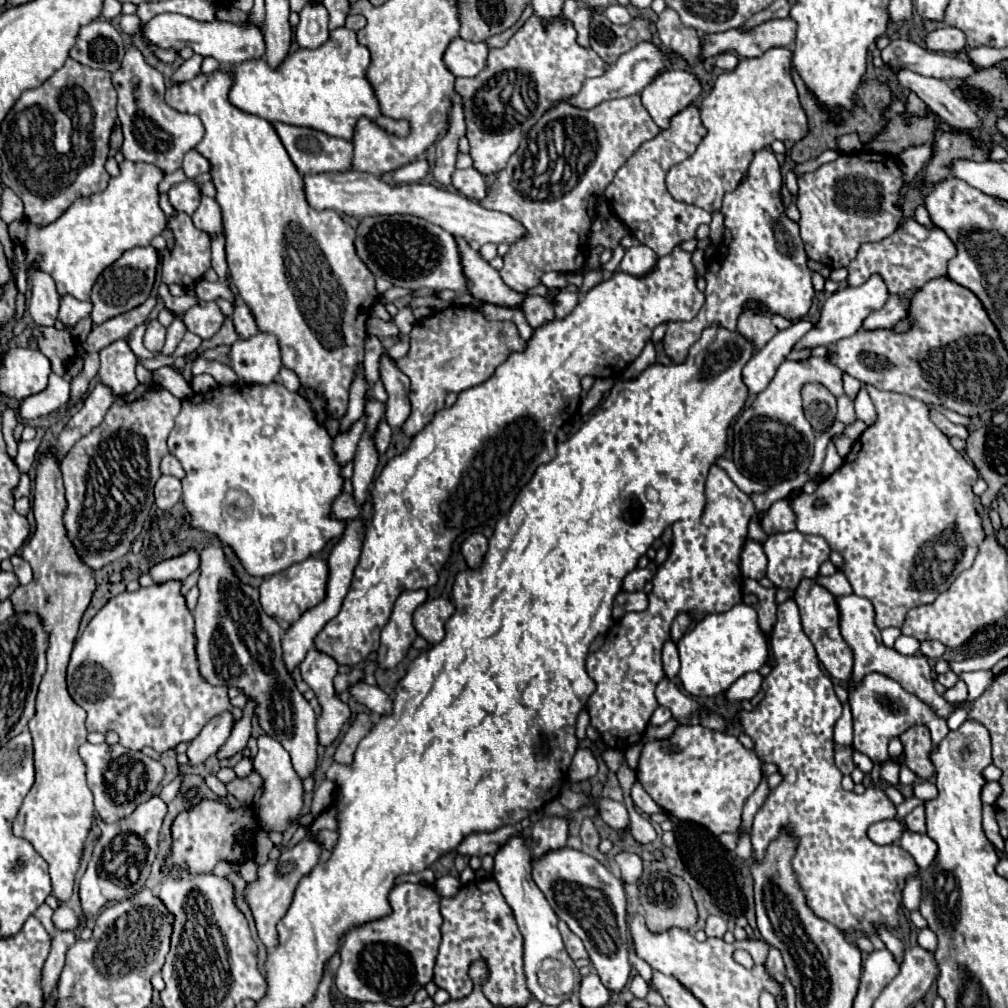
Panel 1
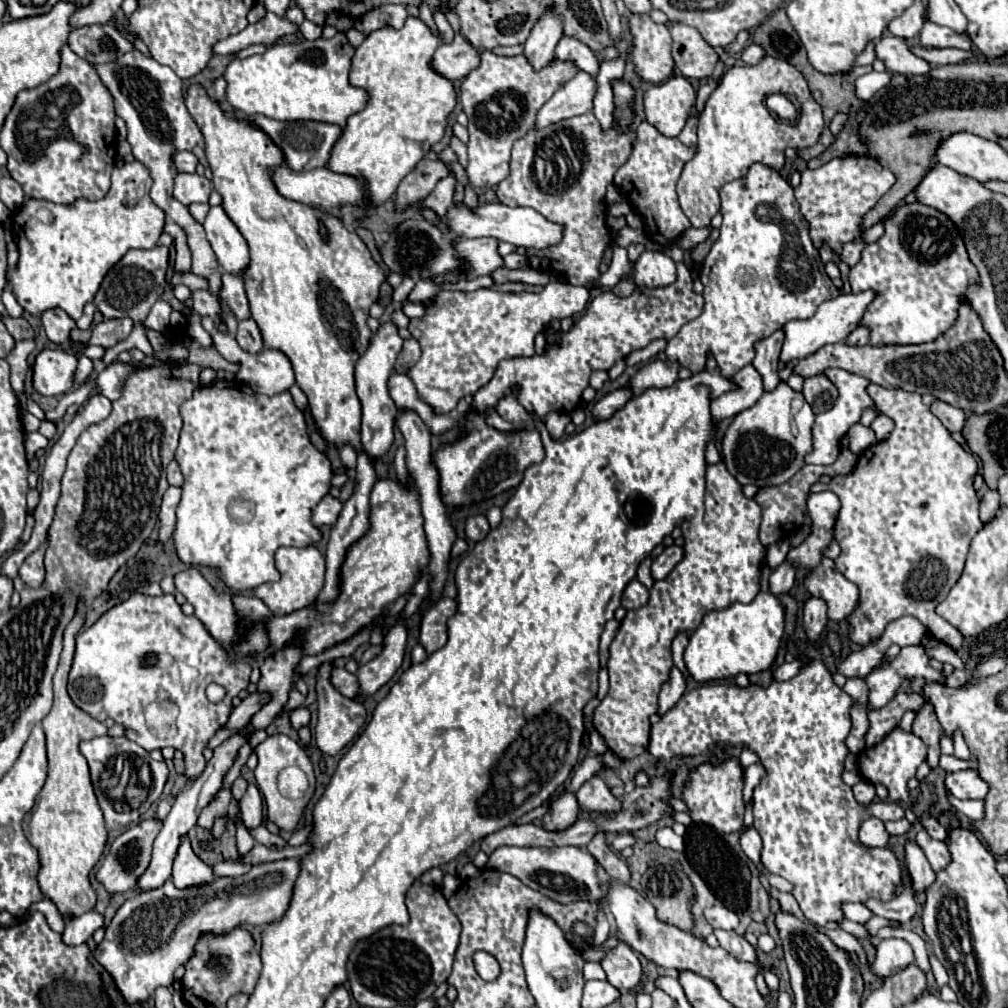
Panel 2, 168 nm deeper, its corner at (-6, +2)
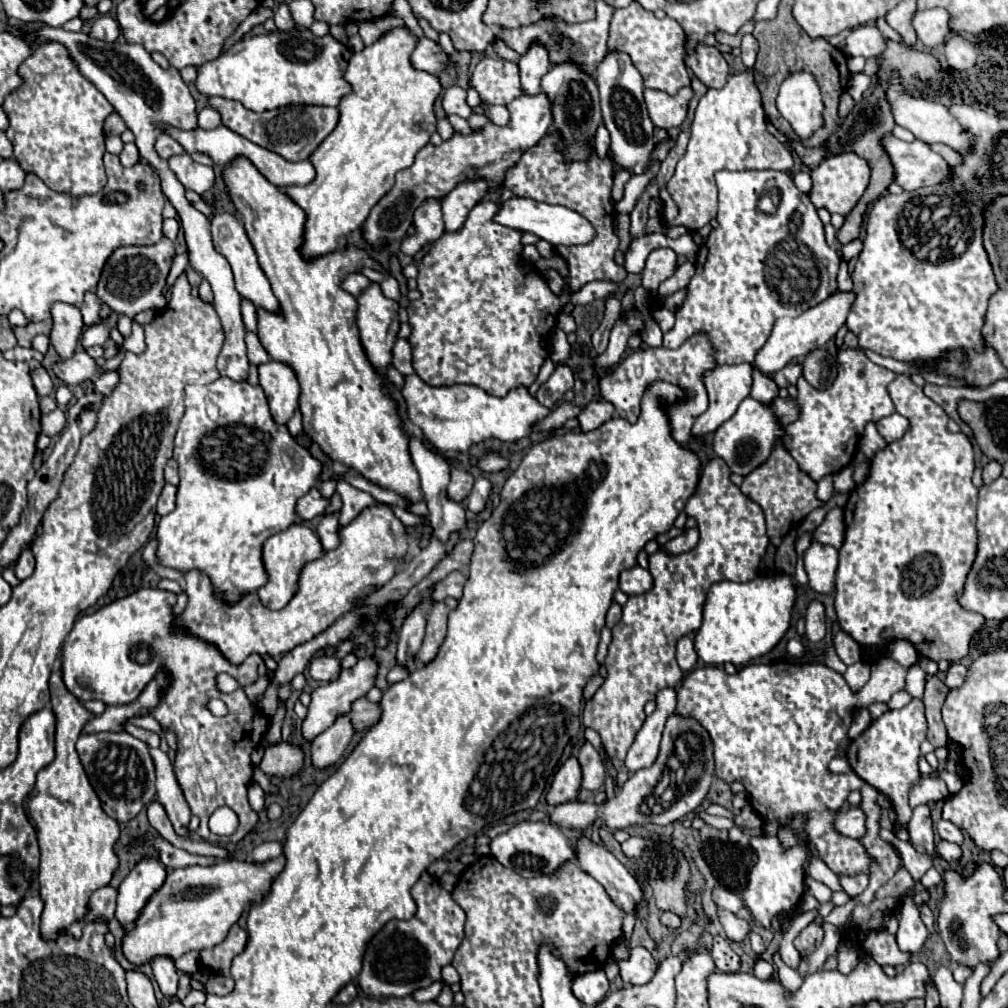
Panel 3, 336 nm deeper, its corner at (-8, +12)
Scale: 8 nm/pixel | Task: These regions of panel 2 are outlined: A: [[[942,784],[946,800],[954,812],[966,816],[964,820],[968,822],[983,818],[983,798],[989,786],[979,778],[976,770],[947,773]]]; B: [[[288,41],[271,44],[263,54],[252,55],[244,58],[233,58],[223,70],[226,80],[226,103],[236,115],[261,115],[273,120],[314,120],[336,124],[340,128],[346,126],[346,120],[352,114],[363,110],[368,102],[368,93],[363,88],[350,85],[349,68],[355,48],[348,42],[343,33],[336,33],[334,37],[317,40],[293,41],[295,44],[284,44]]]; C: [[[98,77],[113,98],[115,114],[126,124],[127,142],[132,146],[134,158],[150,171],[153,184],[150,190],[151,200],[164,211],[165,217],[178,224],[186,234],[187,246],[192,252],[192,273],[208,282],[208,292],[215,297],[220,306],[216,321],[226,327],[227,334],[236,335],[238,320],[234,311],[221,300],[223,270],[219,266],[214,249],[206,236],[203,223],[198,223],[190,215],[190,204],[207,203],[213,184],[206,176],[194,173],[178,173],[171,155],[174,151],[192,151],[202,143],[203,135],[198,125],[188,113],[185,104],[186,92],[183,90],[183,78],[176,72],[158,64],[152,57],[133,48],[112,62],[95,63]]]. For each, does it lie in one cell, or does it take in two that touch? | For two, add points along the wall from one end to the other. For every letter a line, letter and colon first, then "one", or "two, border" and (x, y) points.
A: two, border (945, 789), (948, 789), (960, 799), (982, 799)
B: one
C: two, border (179, 173), (173, 178), (172, 194), (187, 206)

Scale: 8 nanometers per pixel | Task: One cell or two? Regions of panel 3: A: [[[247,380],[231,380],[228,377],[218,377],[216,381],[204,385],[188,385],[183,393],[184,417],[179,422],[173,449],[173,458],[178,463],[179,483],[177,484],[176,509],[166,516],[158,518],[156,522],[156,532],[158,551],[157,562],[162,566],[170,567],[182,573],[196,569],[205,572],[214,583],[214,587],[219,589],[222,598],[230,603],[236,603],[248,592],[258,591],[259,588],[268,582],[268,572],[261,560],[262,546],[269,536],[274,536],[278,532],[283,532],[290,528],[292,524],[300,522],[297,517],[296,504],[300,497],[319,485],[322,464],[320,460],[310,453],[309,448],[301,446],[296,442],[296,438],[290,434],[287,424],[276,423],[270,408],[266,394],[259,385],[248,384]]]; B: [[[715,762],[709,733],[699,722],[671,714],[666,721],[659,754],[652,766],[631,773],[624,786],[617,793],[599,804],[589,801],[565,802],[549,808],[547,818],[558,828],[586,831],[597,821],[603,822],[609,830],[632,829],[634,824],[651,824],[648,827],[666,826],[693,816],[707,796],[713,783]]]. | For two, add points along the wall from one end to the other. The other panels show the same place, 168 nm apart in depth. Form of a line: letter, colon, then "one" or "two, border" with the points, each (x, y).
A: one
B: one

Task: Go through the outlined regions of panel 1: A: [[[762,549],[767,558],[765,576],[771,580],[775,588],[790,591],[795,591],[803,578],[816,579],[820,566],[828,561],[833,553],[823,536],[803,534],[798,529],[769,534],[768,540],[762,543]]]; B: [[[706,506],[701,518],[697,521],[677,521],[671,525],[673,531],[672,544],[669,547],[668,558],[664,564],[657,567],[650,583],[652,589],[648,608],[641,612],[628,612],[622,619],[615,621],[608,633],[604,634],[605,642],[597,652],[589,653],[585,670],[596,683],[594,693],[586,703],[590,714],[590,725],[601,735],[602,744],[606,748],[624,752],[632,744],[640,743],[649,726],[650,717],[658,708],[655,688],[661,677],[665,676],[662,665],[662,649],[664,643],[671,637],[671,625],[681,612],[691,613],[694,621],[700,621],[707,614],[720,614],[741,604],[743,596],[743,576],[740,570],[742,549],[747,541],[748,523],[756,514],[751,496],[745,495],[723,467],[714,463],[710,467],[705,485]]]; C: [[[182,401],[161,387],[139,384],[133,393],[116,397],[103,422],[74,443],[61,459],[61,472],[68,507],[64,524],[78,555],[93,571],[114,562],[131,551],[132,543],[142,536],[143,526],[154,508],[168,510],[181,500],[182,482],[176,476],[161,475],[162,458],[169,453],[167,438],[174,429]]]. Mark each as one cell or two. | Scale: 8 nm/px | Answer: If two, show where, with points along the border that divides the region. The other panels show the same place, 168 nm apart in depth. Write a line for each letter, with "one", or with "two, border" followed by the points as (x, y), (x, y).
A: one
B: one
C: two, border (161, 475), (153, 485), (154, 507)

